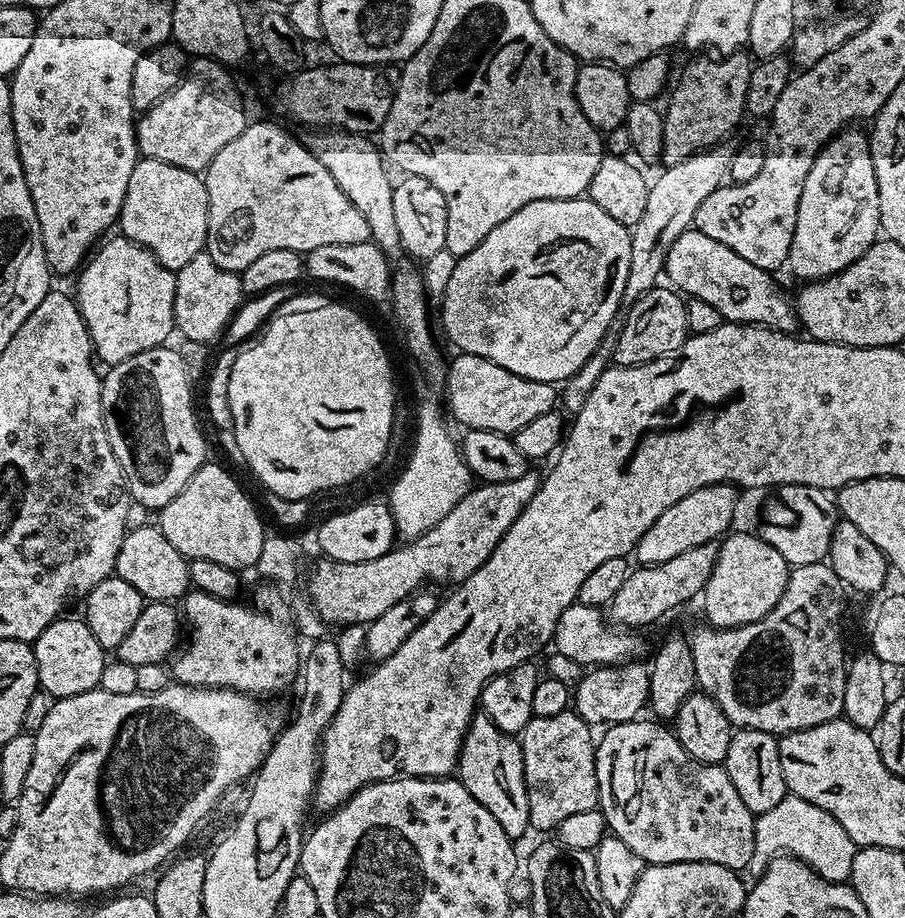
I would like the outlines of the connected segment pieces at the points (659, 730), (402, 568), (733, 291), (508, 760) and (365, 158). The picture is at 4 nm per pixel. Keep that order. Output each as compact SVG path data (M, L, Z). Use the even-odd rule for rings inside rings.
M637 718L625 724L611 725L605 731L608 733L602 738L599 737L596 746L596 777L598 778L598 794L600 795L598 811L604 815L607 831L622 842L626 842L626 846L630 846L630 850L634 850L634 854L638 854L644 859L645 865L673 864L674 862L714 862L718 866L726 866L727 868L747 869L750 858L754 854L756 816L746 806L746 802L742 802L742 798L738 798L738 790L734 790L734 782L730 782L730 778L725 774L721 765L703 764L690 754L686 754L682 742L678 742L675 731L671 727L652 718L644 719Z
M535 471L522 474L522 478L514 478L514 482L481 483L468 489L468 493L426 534L417 540L410 540L393 547L392 551L382 554L382 558L374 558L370 562L338 562L320 558L316 569L308 576L307 599L322 617L325 625L347 626L349 624L371 624L378 614L386 614L390 606L402 602L411 592L421 591L429 580L432 584L440 584L443 580L452 580L458 585L490 554L494 554L494 546L502 542L502 534L514 526L514 518L522 514L522 510L534 498L540 489L541 477Z
M695 230L678 234L678 240L666 254L663 275L668 278L667 283L685 297L718 306L718 314L722 314L725 321L758 324L789 334L797 331L793 301L780 293L779 286L772 281L773 273L754 266L754 262L746 262L746 258L734 254L730 246L714 242L714 238L706 238L706 234Z
M483 714L473 716L468 729L464 731L464 741L460 747L460 759L456 761L455 771L458 779L486 810L506 830L512 841L519 841L524 831L529 831L528 822L528 791L524 781L524 759L520 742L516 736L506 734L490 722Z
M320 130L313 140L310 140L310 150L330 170L334 182L338 182L338 190L350 198L350 202L366 218L366 226L371 243L380 247L389 258L401 255L402 249L398 238L398 225L394 218L394 198L392 197L393 181L388 181L389 169L385 157L379 147L372 144L367 135L359 132L343 130Z

